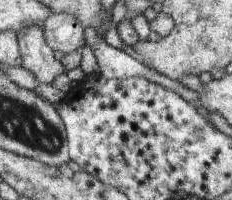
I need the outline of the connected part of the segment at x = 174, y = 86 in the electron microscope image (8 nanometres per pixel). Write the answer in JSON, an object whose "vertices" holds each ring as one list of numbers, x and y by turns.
{"vertices":[[94,28,84,29,85,43,91,46,93,55,96,59,96,72,106,80,140,77,145,78,148,82,153,82,177,92,183,100,190,104,196,104,198,93,181,85,177,80,171,80,164,75,157,73,155,70,148,68,132,58,124,50,118,50,109,46,104,37,101,37]]}

